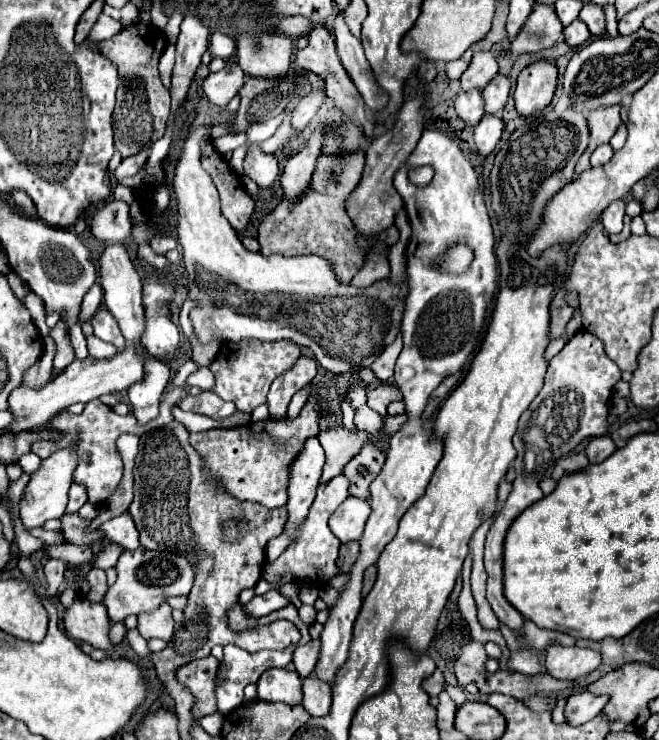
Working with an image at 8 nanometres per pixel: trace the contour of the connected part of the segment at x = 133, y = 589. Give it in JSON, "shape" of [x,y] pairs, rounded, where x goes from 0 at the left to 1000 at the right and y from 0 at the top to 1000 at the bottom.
{"shape":[[[209,741],[206,746],[188,743],[176,762],[176,770],[179,770],[179,784],[164,795],[155,811],[170,843],[191,838],[191,832],[197,830],[234,824],[258,805],[273,805],[273,803],[285,805],[294,784],[294,770],[285,757],[261,746],[243,746],[243,743],[237,746],[225,746],[215,741]]]}

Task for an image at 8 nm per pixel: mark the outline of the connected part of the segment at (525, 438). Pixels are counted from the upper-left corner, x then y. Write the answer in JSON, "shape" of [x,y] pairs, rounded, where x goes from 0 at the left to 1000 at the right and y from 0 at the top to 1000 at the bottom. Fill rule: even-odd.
{"shape":[[[880,446],[853,470],[853,476],[835,486],[825,524],[804,543],[801,554],[789,565],[786,581],[780,586],[780,605],[786,611],[783,624],[780,624],[780,632],[783,632],[780,662],[774,665],[765,686],[759,689],[759,695],[753,697],[753,703],[741,719],[737,749],[734,749],[734,762],[737,762],[737,773],[741,773],[737,808],[741,808],[753,835],[765,846],[771,846],[777,854],[783,854],[786,859],[792,859],[795,835],[762,805],[762,735],[765,735],[768,716],[792,689],[798,689],[804,681],[816,678],[825,670],[816,654],[825,646],[825,641],[832,638],[832,632],[838,630],[838,624],[859,616],[886,592],[917,589],[926,581],[923,543],[929,538],[932,519],[941,511],[944,511],[944,500],[917,476],[917,462],[910,457],[904,457],[901,451]]]}

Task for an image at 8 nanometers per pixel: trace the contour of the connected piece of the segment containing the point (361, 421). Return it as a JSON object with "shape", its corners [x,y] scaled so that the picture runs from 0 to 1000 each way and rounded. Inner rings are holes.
{"shape":[[[546,549],[540,551],[540,559],[537,559],[537,573],[543,581],[555,581],[555,584],[564,584],[564,597],[571,597],[571,584],[580,573],[580,562],[574,562],[568,554],[561,554],[558,549]]]}

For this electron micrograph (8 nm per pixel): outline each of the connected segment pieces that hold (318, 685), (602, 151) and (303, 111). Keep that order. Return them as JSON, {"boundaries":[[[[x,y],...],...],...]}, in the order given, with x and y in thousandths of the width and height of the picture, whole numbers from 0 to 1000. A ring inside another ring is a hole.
{"boundaries":[[[[461,916],[461,946],[458,954],[470,968],[495,968],[504,954],[504,930],[476,916]]],[[[917,195],[917,197],[910,197],[910,200],[904,200],[901,203],[901,208],[898,208],[898,214],[895,214],[895,222],[898,224],[917,224],[926,214],[929,214],[929,197],[926,195]]],[[[476,122],[470,127],[464,127],[461,132],[455,132],[452,143],[443,149],[443,176],[446,178],[458,178],[461,170],[473,162],[473,157],[483,151],[483,146],[492,138],[492,124],[489,122]]]]}

